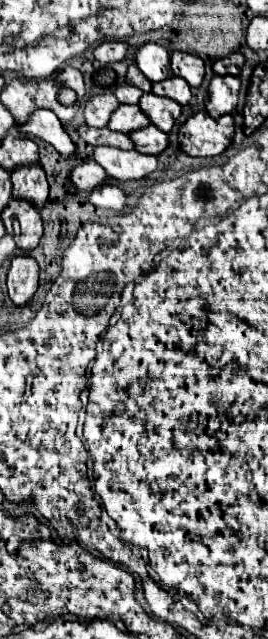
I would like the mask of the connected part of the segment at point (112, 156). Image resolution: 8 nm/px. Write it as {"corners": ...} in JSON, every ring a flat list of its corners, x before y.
{"corners":[[97,146,95,160,105,168,107,176,111,176,119,182,141,180,157,170,157,156,141,154,137,150]]}

